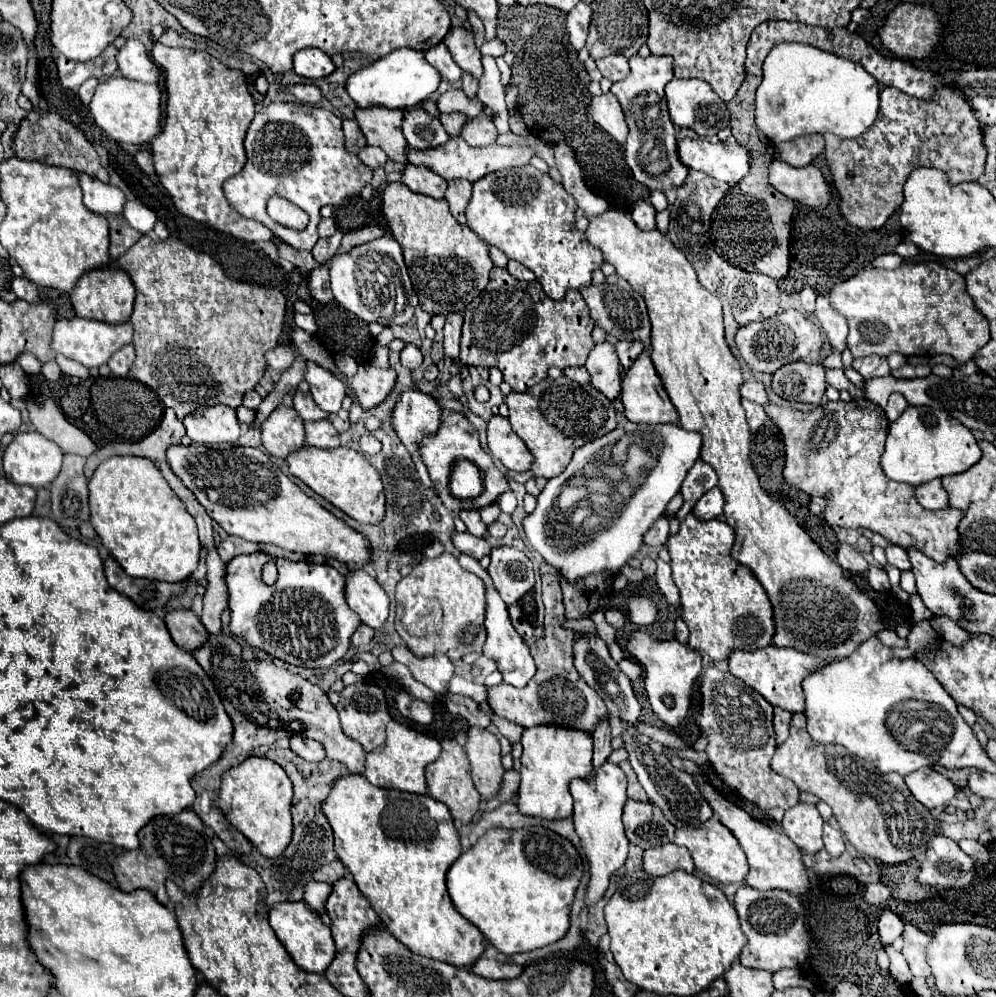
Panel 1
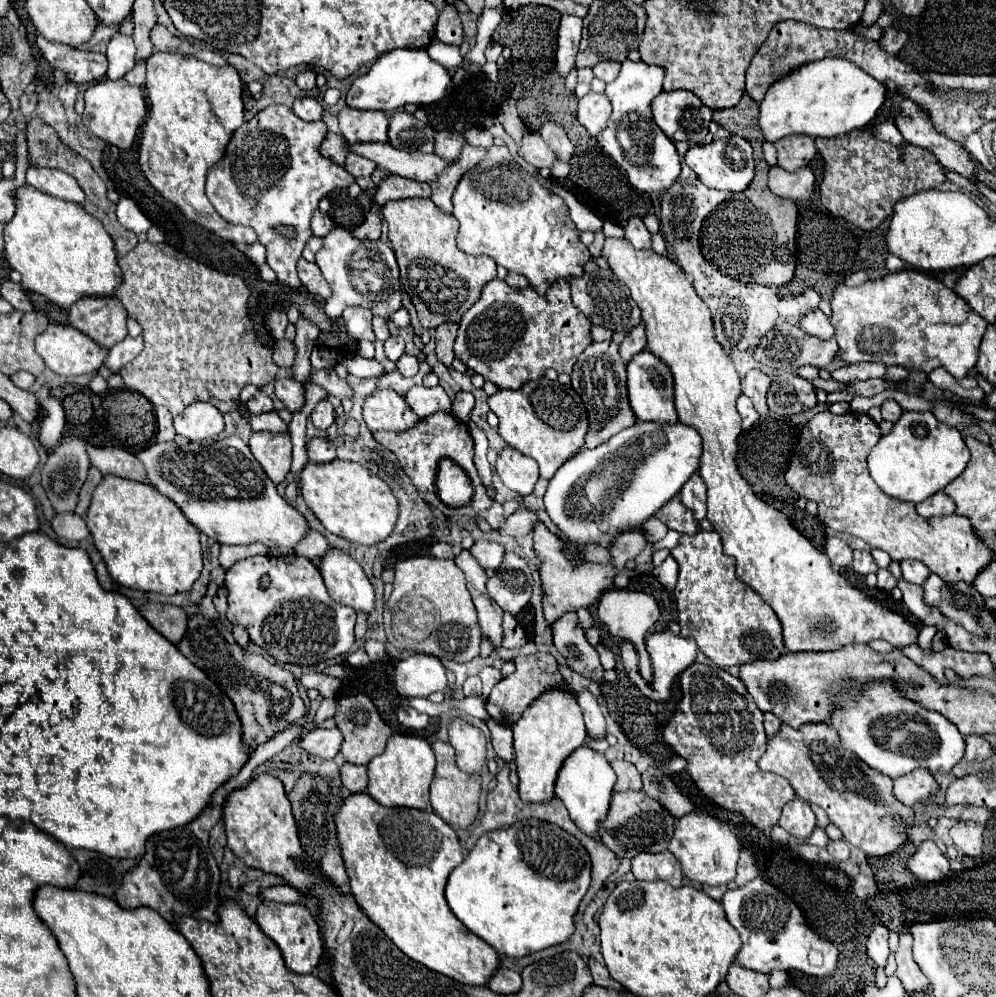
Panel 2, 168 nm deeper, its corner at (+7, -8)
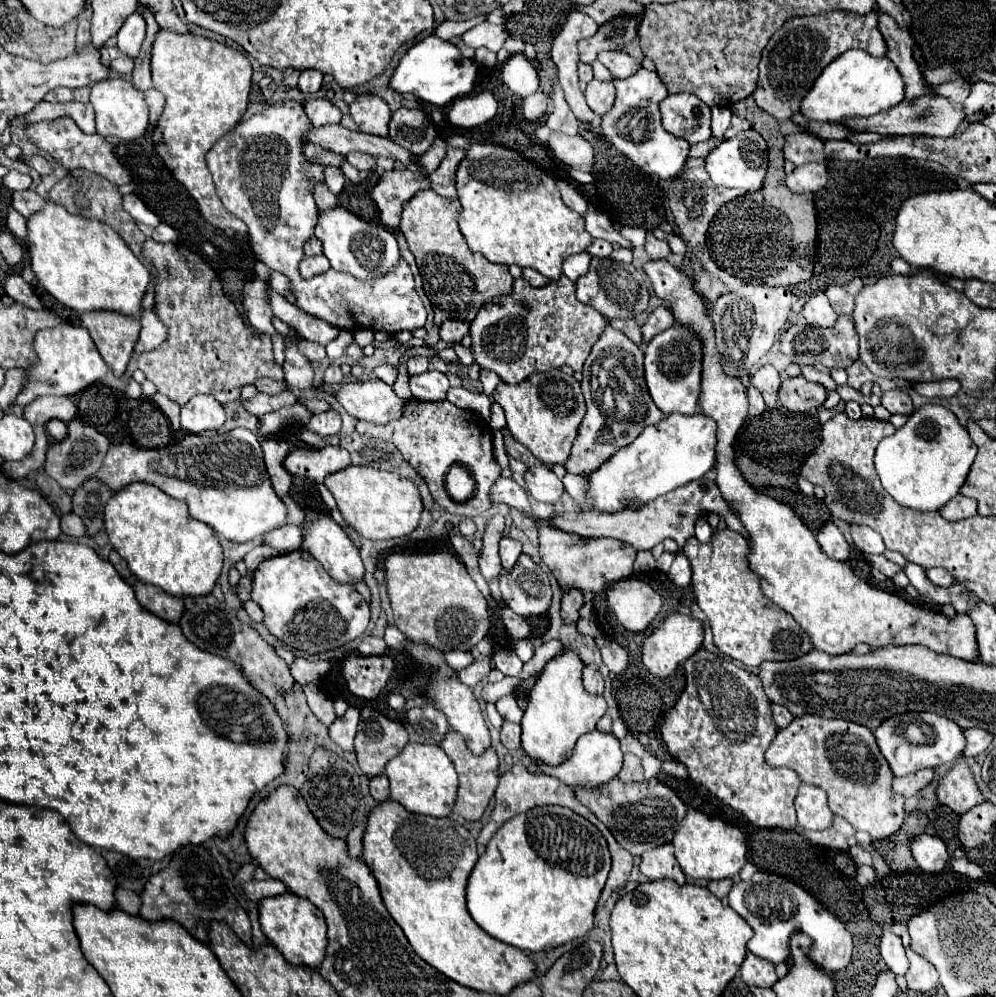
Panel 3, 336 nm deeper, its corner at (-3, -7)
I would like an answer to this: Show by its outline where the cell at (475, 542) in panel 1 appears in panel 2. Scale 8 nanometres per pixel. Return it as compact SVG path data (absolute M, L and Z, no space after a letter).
M477 540L475 546L471 548L471 554L479 560L479 564L487 570L495 570L501 562L503 562L503 556L505 556L505 548L493 540Z

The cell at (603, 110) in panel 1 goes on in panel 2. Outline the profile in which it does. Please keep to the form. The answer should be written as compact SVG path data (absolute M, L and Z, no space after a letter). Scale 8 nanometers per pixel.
M589 92L577 104L577 118L593 136L599 136L599 130L607 126L609 116L611 116L611 104L605 94Z

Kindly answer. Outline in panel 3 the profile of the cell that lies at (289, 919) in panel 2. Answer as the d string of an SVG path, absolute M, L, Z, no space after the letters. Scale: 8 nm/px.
M283 893L277 897L267 897L259 901L259 923L265 937L283 953L283 957L293 965L307 965L319 969L327 951L327 923L321 911L303 897L293 893Z

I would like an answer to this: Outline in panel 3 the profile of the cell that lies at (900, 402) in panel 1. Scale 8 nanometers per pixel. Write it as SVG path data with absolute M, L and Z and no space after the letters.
M885 391L881 403L883 403L883 407L889 409L889 413L911 415L915 411L913 403L911 403L911 397L907 393L903 393L903 391Z

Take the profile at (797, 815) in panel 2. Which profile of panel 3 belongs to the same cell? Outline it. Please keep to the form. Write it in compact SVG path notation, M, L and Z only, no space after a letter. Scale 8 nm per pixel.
M803 783L795 797L795 811L797 811L797 821L803 829L823 831L831 827L833 813L827 807L825 791L821 791L819 787Z

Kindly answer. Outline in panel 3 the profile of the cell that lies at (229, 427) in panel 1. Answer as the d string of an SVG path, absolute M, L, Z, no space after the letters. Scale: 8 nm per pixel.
M197 395L193 399L189 399L189 403L185 407L181 407L181 425L183 429L191 431L191 433L199 433L199 431L213 431L213 429L219 429L221 425L225 423L225 411L223 411L223 405L213 399L211 395Z

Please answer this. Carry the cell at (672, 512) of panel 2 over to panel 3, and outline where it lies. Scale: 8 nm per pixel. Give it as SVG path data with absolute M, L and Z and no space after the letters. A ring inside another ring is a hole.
M701 477L693 483L687 483L685 487L671 491L669 495L657 497L653 503L647 503L645 507L633 511L625 509L621 513L601 513L601 511L579 511L579 513L555 513L549 519L551 527L557 527L565 533L581 535L581 537L613 537L619 541L625 541L633 545L637 551L651 551L657 543L671 537L677 541L679 547L685 545L687 537L693 537L693 527L701 511L716 511L716 514L725 522L726 527L741 533L746 539L747 531L743 527L739 517L728 507L715 483L707 477ZM714 503L714 505L713 505ZM714 507L714 509L713 509Z

